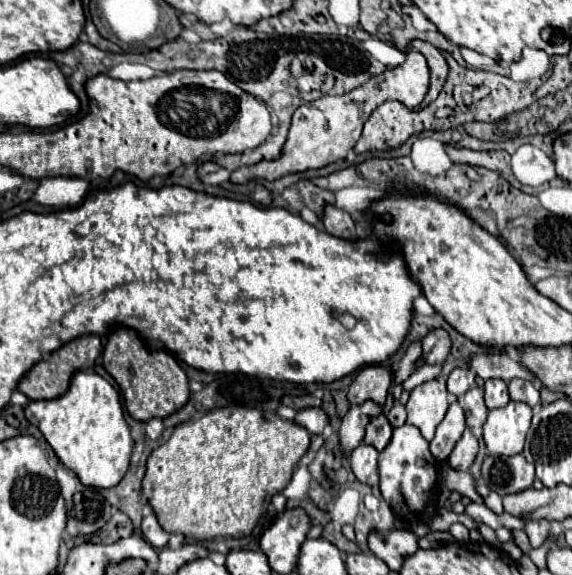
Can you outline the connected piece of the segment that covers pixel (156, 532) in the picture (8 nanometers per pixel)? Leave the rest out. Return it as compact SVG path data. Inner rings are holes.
M151 513L147 517L143 517L143 523L141 523L141 531L143 531L143 537L147 539L147 543L151 543L153 547L165 547L167 553L171 555L173 551L167 547L167 541L169 541L169 533L159 525L157 521L157 515Z

